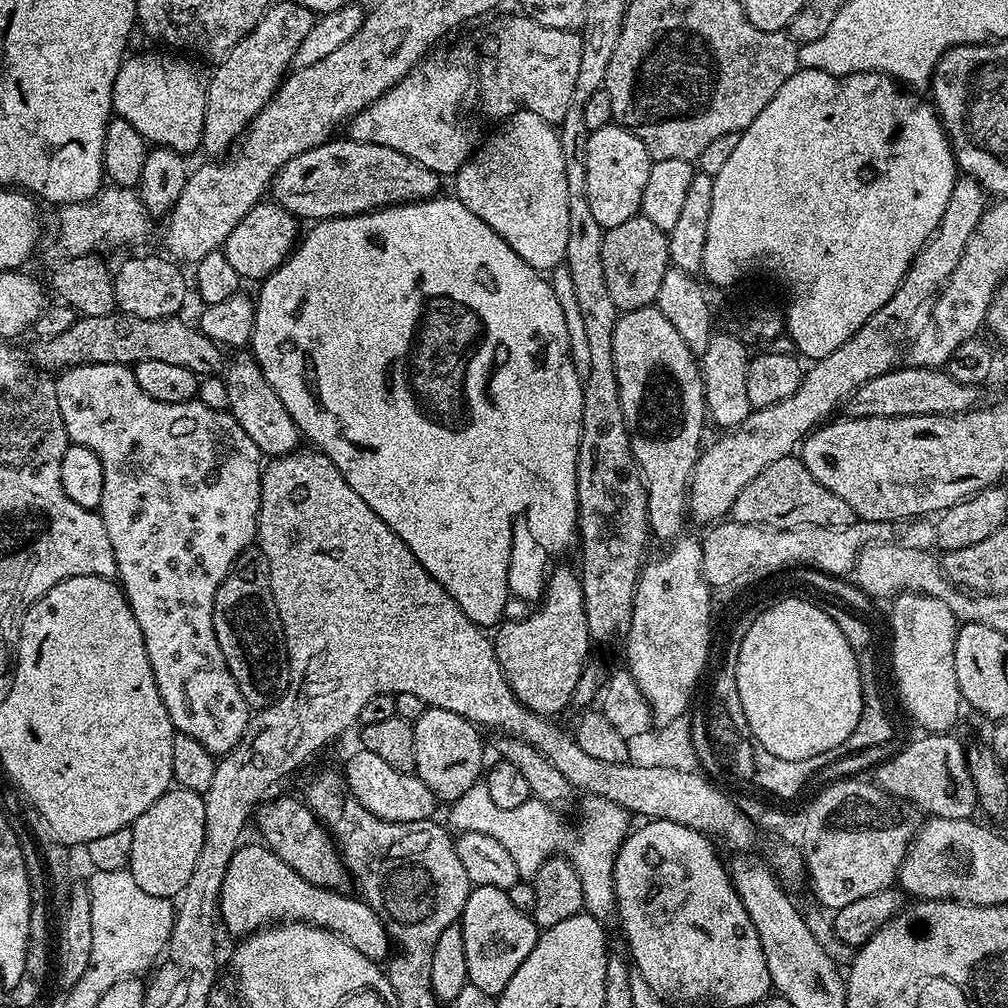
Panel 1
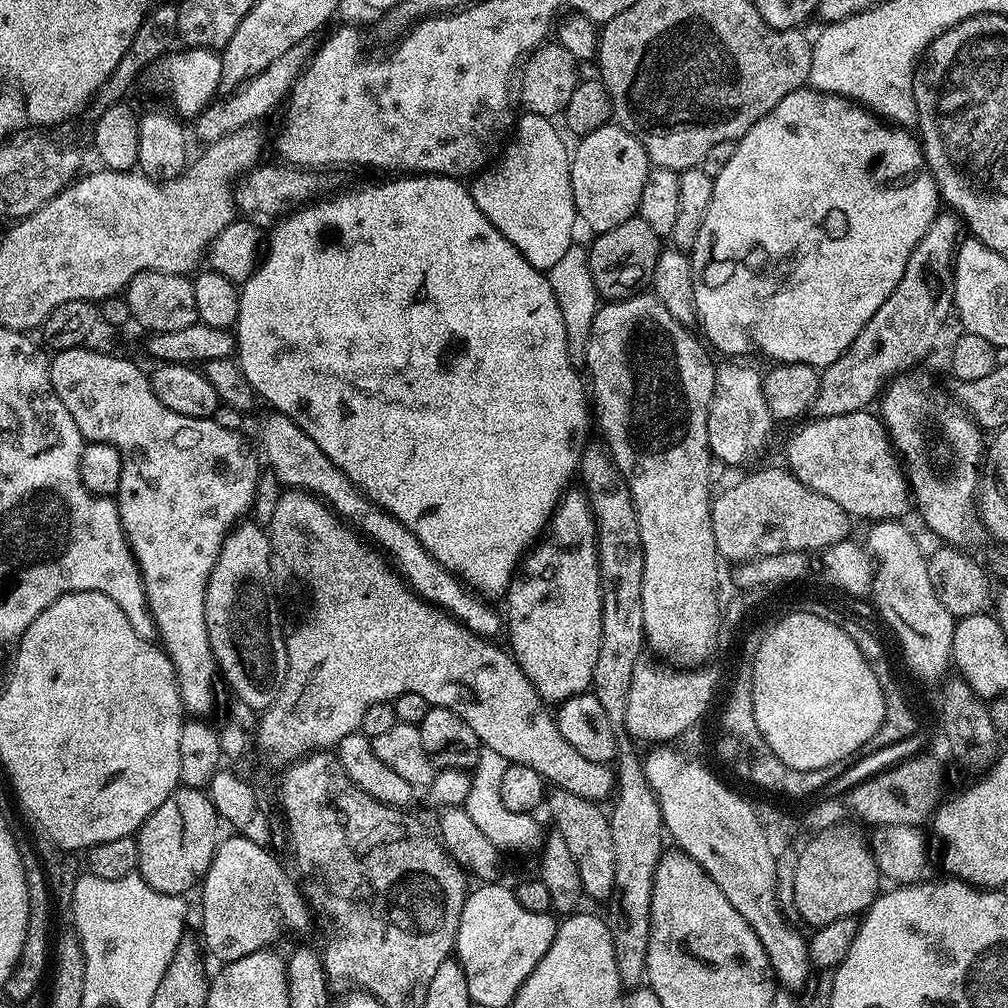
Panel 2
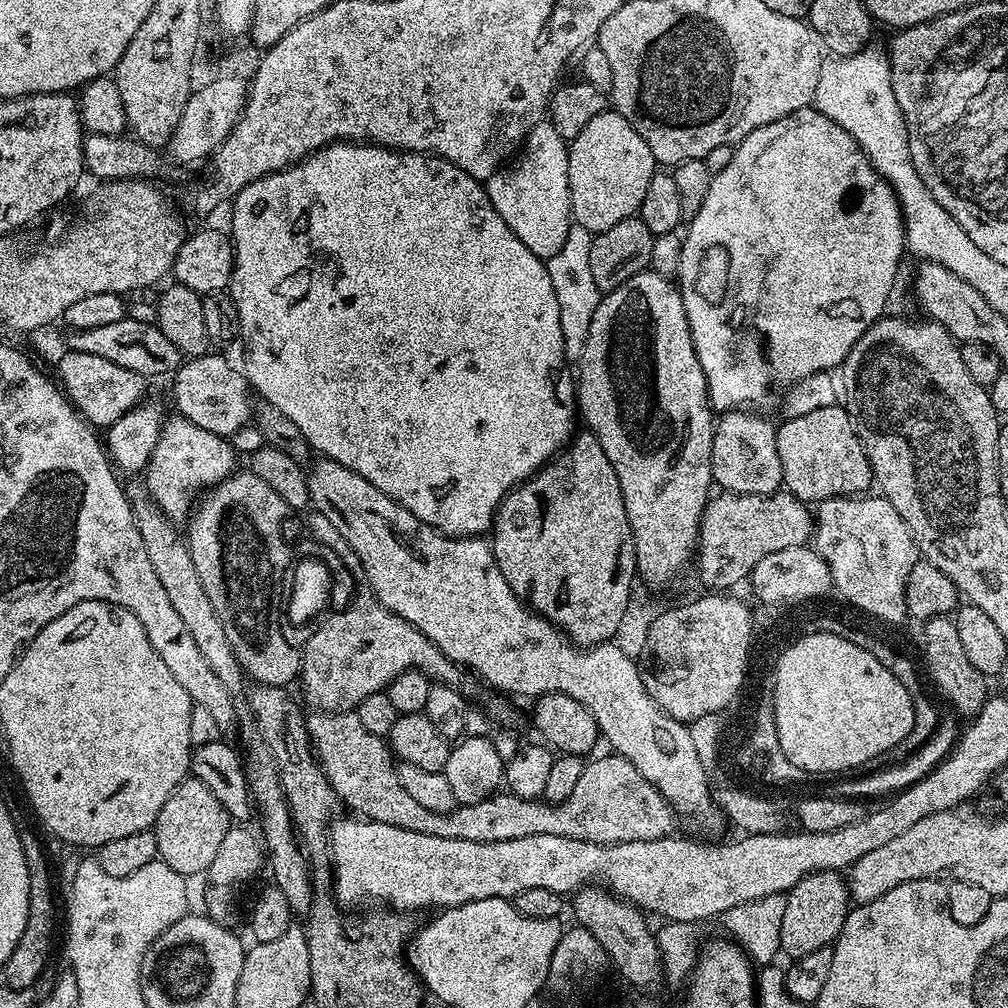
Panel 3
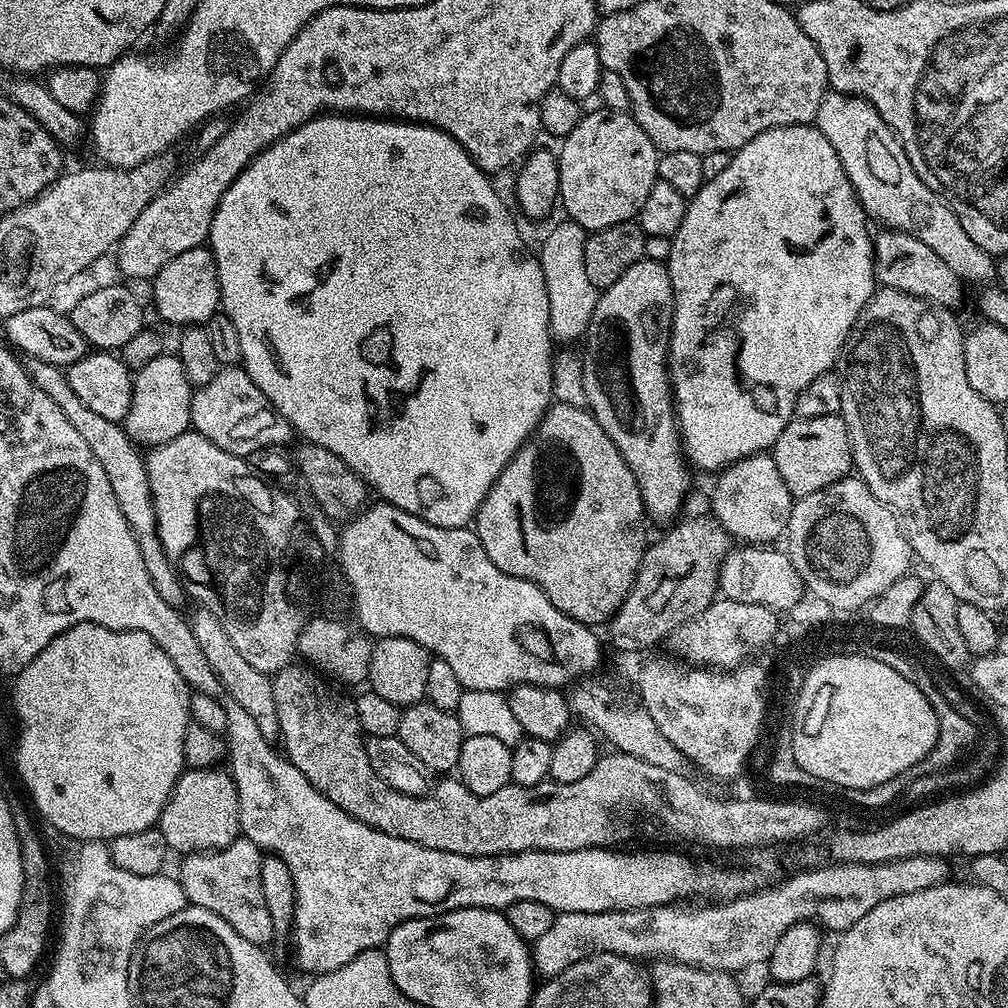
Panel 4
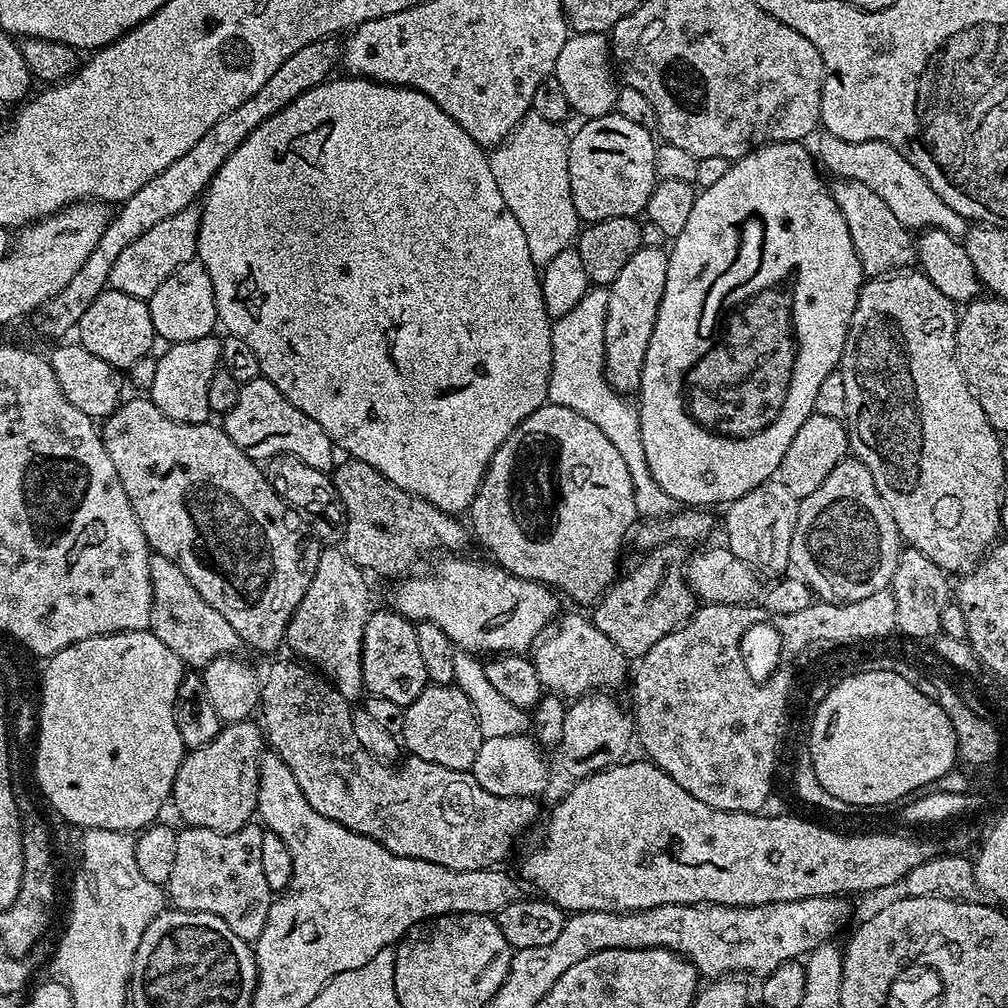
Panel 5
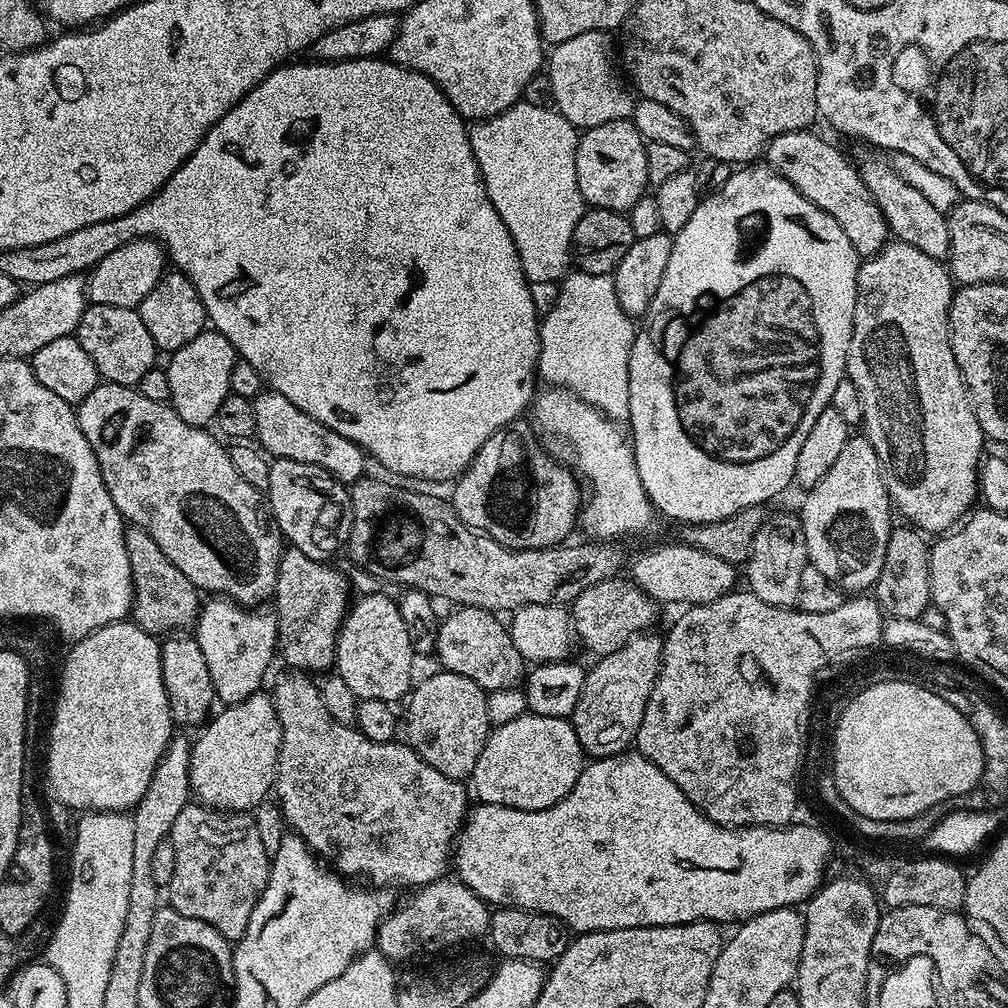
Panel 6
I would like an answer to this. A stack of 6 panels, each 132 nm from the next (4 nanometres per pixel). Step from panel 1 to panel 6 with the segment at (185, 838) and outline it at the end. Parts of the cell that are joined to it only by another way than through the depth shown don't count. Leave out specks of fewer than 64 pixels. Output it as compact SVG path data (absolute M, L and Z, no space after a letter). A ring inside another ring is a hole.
M264 690L255 692L242 702L229 704L219 710L220 713L217 711L199 729L200 737L191 741L192 795L205 808L229 814L244 814L259 808L273 791L276 767L280 761L282 726L272 697Z

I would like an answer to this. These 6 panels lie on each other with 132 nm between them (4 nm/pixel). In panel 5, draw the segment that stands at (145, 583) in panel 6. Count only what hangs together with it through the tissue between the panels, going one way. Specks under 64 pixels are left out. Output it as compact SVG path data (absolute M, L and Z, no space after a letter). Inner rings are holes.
M153 555L150 562L150 578L150 631L162 642L166 642L170 650L174 650L181 664L189 669L203 670L214 658L231 656L241 651L239 648L242 648L242 641L234 626L230 626L230 622L226 622L226 618L222 618L222 614L218 614L218 610L214 610L214 606L210 606L210 602L206 602L206 598L202 598L198 590L194 590L194 586L190 586L190 578L186 578L186 574L182 574L182 570L178 570L178 566L170 562L170 558Z

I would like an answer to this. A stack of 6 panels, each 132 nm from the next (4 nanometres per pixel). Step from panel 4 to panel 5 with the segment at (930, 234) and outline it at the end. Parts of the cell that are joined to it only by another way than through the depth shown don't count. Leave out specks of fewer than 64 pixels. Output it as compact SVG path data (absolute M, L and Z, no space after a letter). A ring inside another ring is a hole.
M824 134L820 140L820 156L824 159L823 167L836 172L837 177L854 182L862 182L862 186L870 186L902 226L910 230L923 230L926 228L937 228L946 230L946 234L957 238L968 235L969 221L958 214L958 210L950 210L938 194L934 194L934 186L922 178L922 174L916 169L915 163L901 149L887 144L885 140L871 140L870 142L846 142L842 138Z

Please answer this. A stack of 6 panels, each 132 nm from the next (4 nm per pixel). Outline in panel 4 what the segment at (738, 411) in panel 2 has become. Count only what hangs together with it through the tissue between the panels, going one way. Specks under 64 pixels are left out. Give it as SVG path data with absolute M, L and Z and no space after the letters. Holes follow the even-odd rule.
M757 454L735 460L719 473L716 486L712 490L712 512L717 524L728 533L733 541L744 546L768 546L771 540L781 539L788 523L788 515L792 512L794 497L788 491L786 482L782 482L782 474L778 474L778 466L771 454Z

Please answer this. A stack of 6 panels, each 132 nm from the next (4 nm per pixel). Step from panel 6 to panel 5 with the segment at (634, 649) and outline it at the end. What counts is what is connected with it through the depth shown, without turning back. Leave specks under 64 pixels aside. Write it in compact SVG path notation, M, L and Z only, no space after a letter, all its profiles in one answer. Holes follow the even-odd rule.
M597 690L573 699L567 705L568 713L562 729L558 755L561 766L572 778L583 778L595 772L603 772L613 764L621 763L629 755L628 747L634 744L634 720L629 709L627 712L612 696L615 695Z

